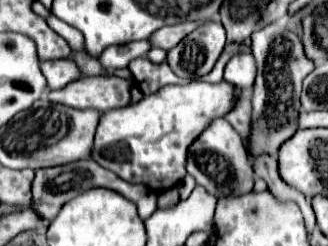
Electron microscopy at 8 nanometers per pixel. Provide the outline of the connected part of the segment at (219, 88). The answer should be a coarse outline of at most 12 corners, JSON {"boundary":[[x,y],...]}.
{"boundary":[[168,85],[100,117],[90,159],[168,191],[236,91]]}

